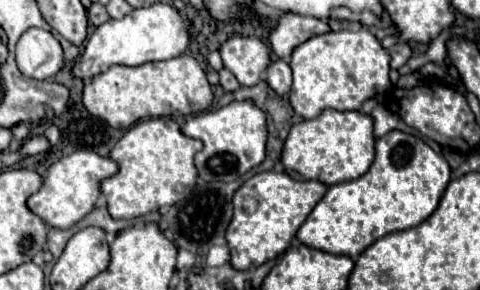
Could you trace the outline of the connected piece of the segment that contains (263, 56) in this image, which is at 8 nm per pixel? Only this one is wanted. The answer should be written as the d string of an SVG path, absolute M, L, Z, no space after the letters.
M231 36L221 44L219 52L225 68L231 70L243 86L255 86L271 62L269 46L257 38Z

